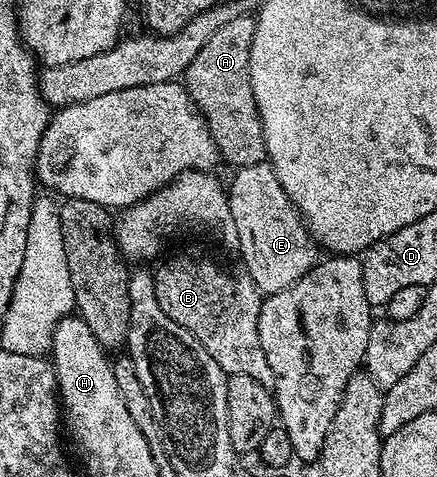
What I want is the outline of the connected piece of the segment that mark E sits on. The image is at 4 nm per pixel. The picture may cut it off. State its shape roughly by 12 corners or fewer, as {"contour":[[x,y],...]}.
{"contour":[[266,161],[226,186],[242,268],[290,289],[321,253]]}

